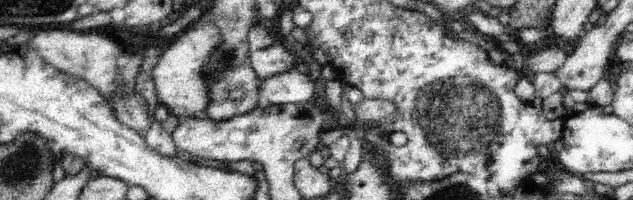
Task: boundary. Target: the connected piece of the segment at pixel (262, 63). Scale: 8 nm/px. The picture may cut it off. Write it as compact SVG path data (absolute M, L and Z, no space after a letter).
M277 42L270 48L253 51L250 54L250 63L259 80L265 82L282 72L290 71L297 64L298 59L287 50L281 42Z

